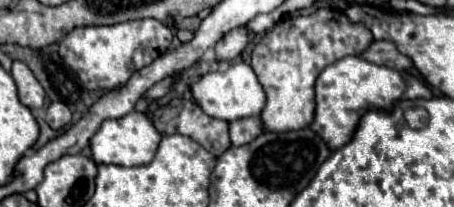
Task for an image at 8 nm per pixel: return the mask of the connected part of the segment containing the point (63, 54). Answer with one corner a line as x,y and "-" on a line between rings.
144,18
112,26
74,28
58,48
60,58
78,74
88,90
114,90
124,86
130,76
164,54
172,42
172,32
166,24

